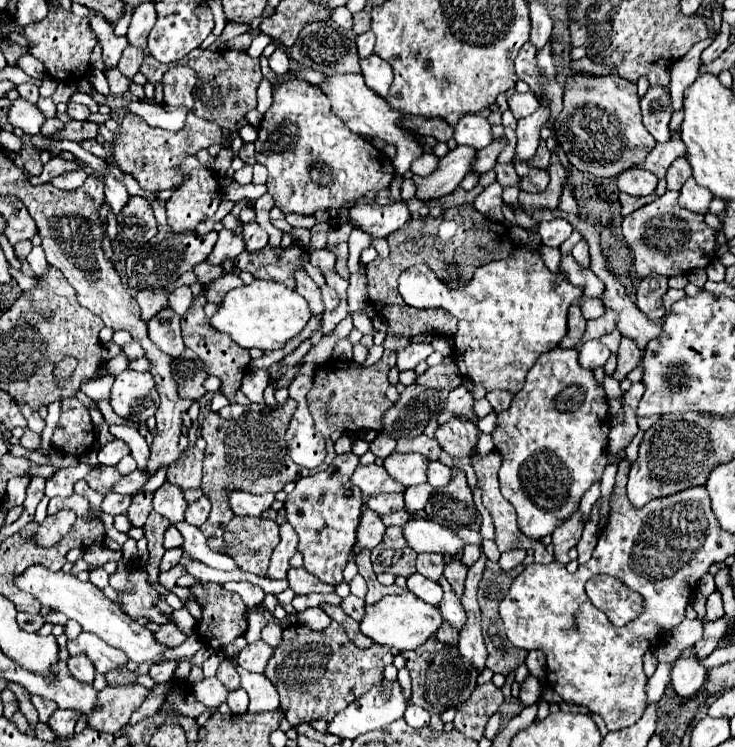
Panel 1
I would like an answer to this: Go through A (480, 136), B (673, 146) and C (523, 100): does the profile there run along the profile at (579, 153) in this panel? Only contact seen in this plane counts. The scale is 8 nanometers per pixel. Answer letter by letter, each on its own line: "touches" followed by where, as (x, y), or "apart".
A: apart
B: touches (645, 157)
C: apart

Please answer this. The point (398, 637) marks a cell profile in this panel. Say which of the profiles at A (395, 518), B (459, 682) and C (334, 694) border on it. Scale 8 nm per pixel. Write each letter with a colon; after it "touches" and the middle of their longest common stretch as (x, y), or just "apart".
A: apart
B: touches (419, 645)
C: touches (382, 644)

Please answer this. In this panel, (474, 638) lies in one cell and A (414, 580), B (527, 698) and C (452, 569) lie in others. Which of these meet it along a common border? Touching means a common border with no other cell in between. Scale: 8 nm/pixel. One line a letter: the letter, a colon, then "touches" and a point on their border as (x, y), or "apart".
A: apart
B: apart
C: touches (464, 582)

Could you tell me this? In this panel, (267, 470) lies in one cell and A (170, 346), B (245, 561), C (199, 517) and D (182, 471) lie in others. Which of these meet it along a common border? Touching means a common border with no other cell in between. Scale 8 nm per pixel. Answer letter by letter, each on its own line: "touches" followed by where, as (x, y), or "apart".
A: apart
B: touches (223, 532)
C: touches (210, 508)
D: touches (202, 469)

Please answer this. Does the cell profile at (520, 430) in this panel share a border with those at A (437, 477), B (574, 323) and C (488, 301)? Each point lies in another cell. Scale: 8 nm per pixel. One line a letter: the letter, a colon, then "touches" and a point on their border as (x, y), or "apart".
A: apart
B: touches (565, 348)
C: touches (532, 366)

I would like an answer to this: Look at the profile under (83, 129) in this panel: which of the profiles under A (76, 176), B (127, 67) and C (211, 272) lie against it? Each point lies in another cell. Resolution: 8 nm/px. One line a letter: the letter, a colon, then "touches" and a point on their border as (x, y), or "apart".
A: apart
B: apart
C: apart

